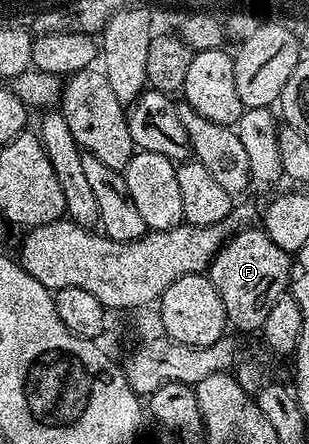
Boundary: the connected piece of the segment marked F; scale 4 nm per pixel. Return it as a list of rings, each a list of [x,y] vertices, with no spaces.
[[[249,226],[244,230],[232,236],[225,241],[225,245],[218,250],[213,261],[207,269],[209,281],[219,290],[219,298],[223,298],[223,310],[225,311],[226,321],[233,324],[241,332],[256,333],[267,322],[267,313],[270,312],[271,306],[283,295],[286,295],[287,289],[291,284],[291,256],[275,242],[260,227]]]

